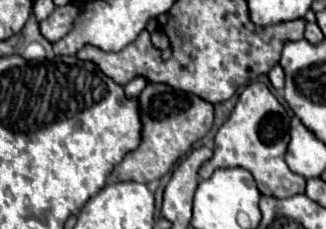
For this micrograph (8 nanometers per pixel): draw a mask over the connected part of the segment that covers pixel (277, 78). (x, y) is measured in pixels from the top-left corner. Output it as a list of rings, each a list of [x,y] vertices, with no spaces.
[[[274,65],[272,67],[272,71],[268,73],[268,77],[270,77],[270,83],[274,85],[274,89],[284,89],[284,69],[280,67],[280,65]]]

